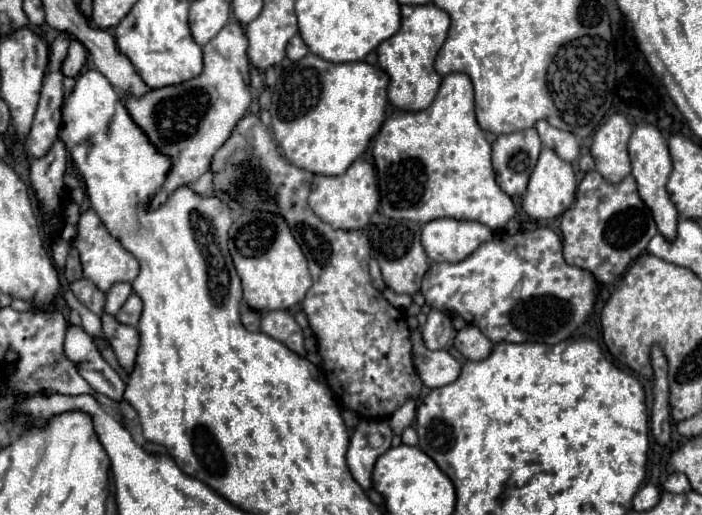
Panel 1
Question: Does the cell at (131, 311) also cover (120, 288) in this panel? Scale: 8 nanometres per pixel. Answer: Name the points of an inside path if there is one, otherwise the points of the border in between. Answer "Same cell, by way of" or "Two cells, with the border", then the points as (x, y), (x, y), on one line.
Two cells, with the border (115, 316), (119, 312), (119, 309), (121, 309), (121, 307), (125, 304), (125, 301), (127, 301), (127, 299), (134, 292)

